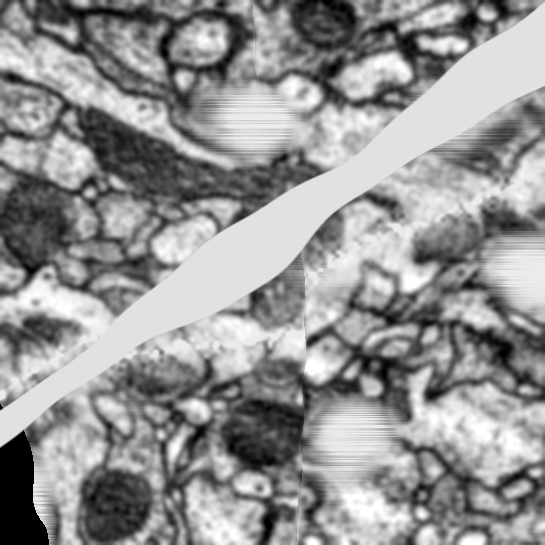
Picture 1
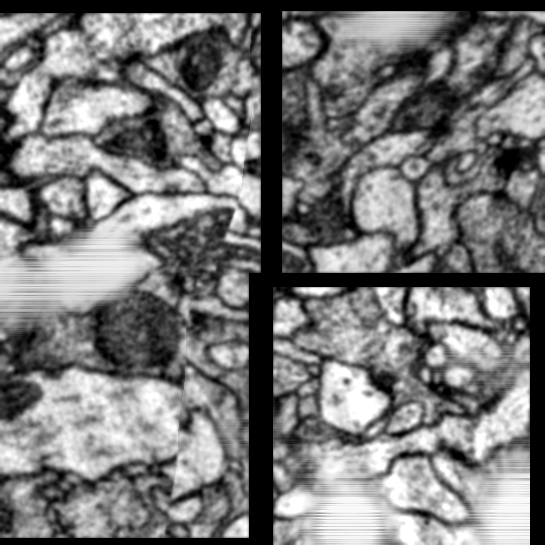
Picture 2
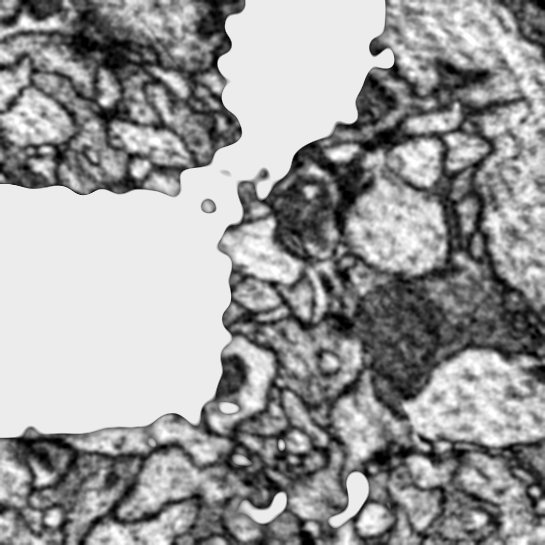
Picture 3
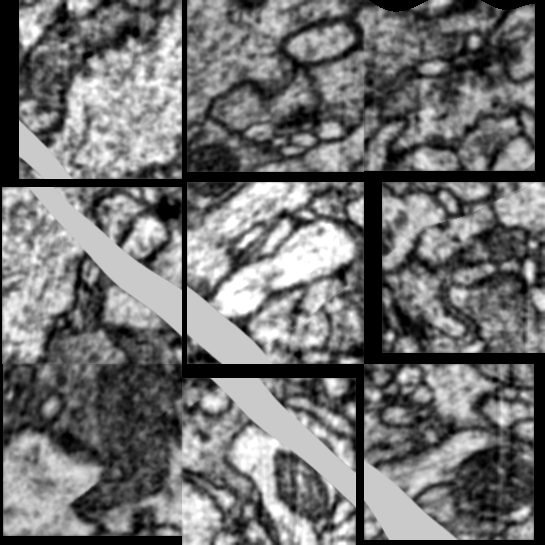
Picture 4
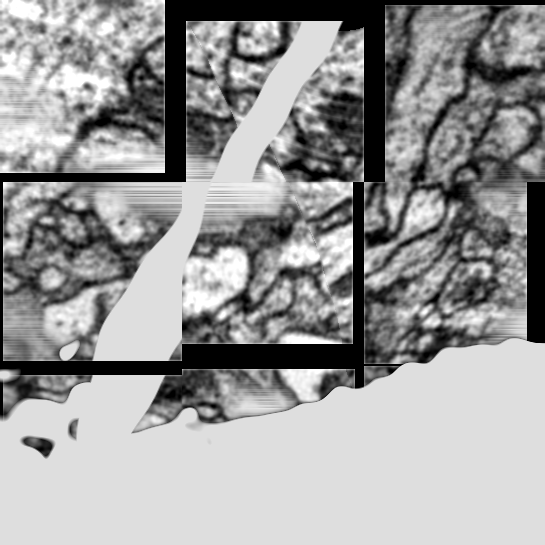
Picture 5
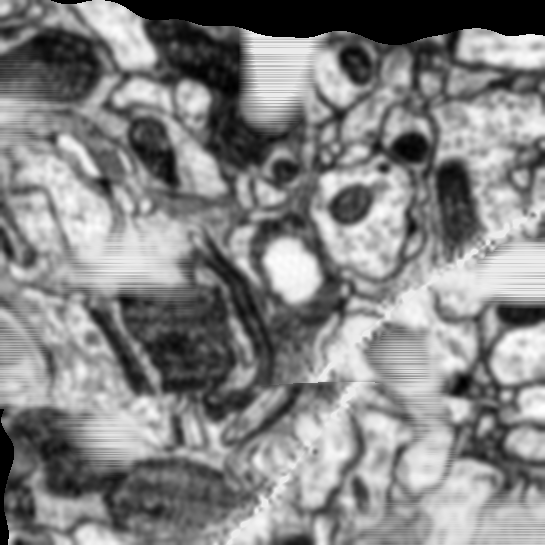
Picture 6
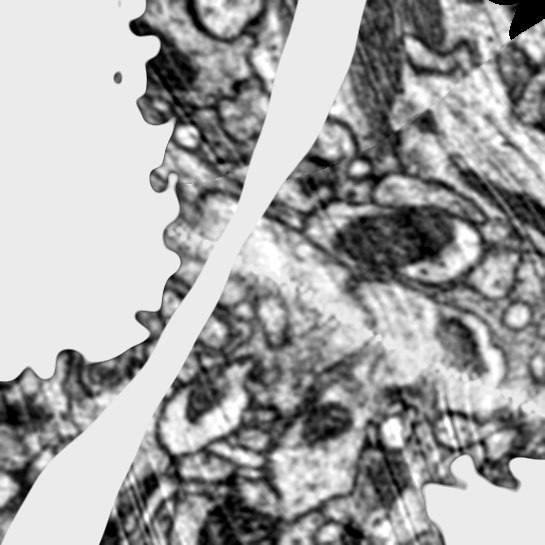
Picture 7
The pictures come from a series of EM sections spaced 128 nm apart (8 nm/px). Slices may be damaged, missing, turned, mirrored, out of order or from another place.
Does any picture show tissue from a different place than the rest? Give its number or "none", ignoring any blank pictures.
6

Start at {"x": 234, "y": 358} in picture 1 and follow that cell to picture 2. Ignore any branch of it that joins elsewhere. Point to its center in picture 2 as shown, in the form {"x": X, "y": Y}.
{"x": 485, "y": 355}

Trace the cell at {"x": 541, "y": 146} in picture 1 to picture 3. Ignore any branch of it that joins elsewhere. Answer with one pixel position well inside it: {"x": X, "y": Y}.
{"x": 419, "y": 162}

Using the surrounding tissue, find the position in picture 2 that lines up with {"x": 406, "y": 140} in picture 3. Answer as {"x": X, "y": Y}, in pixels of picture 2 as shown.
{"x": 127, "y": 188}

